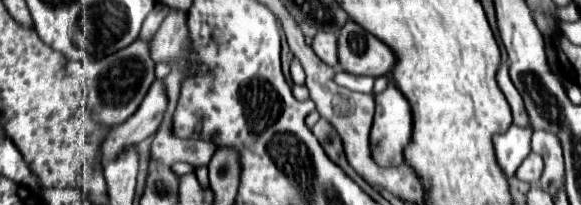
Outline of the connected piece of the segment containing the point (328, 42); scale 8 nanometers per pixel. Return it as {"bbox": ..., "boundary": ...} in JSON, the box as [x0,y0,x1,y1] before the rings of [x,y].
{"bbox":[311,32,339,68],"boundary":[[[317,32],[313,38],[311,48],[315,50],[315,54],[329,64],[331,68],[339,68],[337,62],[337,36],[333,32]]]}

